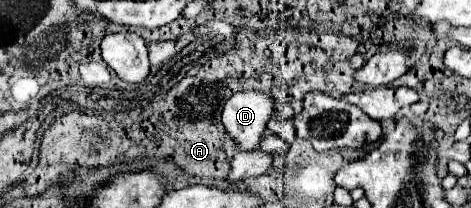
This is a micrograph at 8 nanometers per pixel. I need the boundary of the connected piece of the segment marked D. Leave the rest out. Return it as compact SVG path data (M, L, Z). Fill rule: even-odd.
M260 90L236 92L230 100L226 100L222 110L222 124L228 134L238 142L240 150L258 148L266 122L272 116L272 96Z

